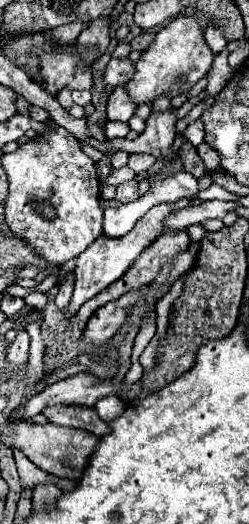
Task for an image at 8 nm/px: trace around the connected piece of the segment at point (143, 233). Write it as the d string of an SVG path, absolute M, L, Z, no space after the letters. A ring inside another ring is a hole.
M166 203L166 205L158 205L154 209L150 209L150 213L146 213L146 217L142 217L138 221L138 225L134 225L134 229L124 235L124 237L118 237L118 239L108 239L104 235L100 235L84 253L80 253L76 257L76 269L74 269L74 275L76 275L76 283L74 283L74 295L68 303L68 307L62 311L64 319L70 319L72 313L76 313L80 309L80 305L84 305L88 299L96 297L100 291L104 291L110 283L114 283L116 279L120 279L126 269L136 261L136 257L164 231L164 225L162 221L172 213L172 205Z

